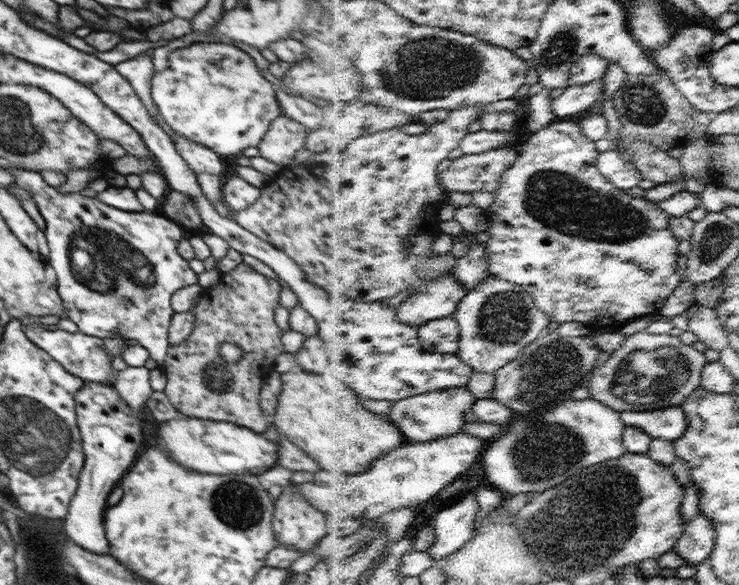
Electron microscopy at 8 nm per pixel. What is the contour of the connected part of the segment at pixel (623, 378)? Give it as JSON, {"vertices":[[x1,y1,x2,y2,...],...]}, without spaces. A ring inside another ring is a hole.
{"vertices":[[645,331,629,336,616,353,591,373,589,385,592,389,592,397,605,402,620,413,657,411,662,408,683,406,686,400,701,387,704,370,710,363,706,352,700,352,694,346,684,344,682,338,672,334,650,334]]}

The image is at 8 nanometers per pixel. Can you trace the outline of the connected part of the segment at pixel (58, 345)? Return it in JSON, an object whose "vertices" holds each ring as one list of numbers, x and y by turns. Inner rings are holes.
{"vertices":[[40,323,28,324,22,326,22,328,28,340,36,344,36,346,39,346,42,350,45,350,54,360,58,361,70,372,70,374,78,376,82,382,112,383,116,376,118,376,118,371,112,367,110,357,108,357,108,351,106,351,102,339,87,336,80,332,70,334,70,332,61,329,49,330,44,328,44,324]]}

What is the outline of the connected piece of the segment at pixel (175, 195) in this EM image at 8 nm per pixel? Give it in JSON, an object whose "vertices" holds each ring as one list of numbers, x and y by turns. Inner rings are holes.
{"vertices":[[171,190,167,194,162,214,182,227,195,229,203,225,194,197,178,191]]}

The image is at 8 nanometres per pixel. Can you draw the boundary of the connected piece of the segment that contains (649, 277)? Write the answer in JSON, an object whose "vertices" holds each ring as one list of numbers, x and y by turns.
{"vertices":[[579,119,557,120,540,132,527,136,520,151,521,154,514,166,504,173,502,186,496,193,496,200,487,210,493,224,490,230,492,240,488,243,491,274,526,288,526,291,535,297,536,305,549,314,550,319,560,323,576,321,585,323,592,329,604,329,616,324,616,322,625,322,638,316,662,312,670,296,674,295,674,292,685,280,685,275,682,274,682,267,679,264,680,239,670,227,672,215,665,208,662,208,661,203,648,201,645,197,635,198,628,194,628,189,618,188,613,181,602,174,598,164,601,152,596,146,596,141,584,132,584,127]]}

